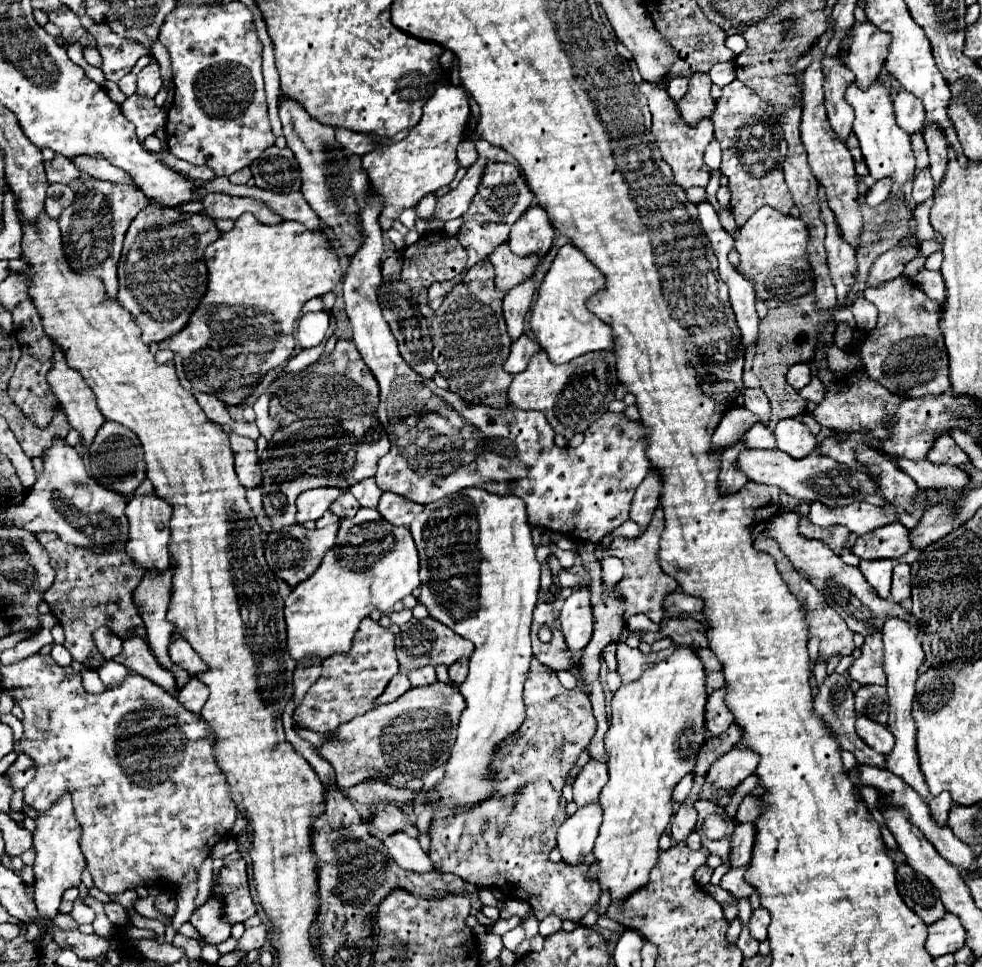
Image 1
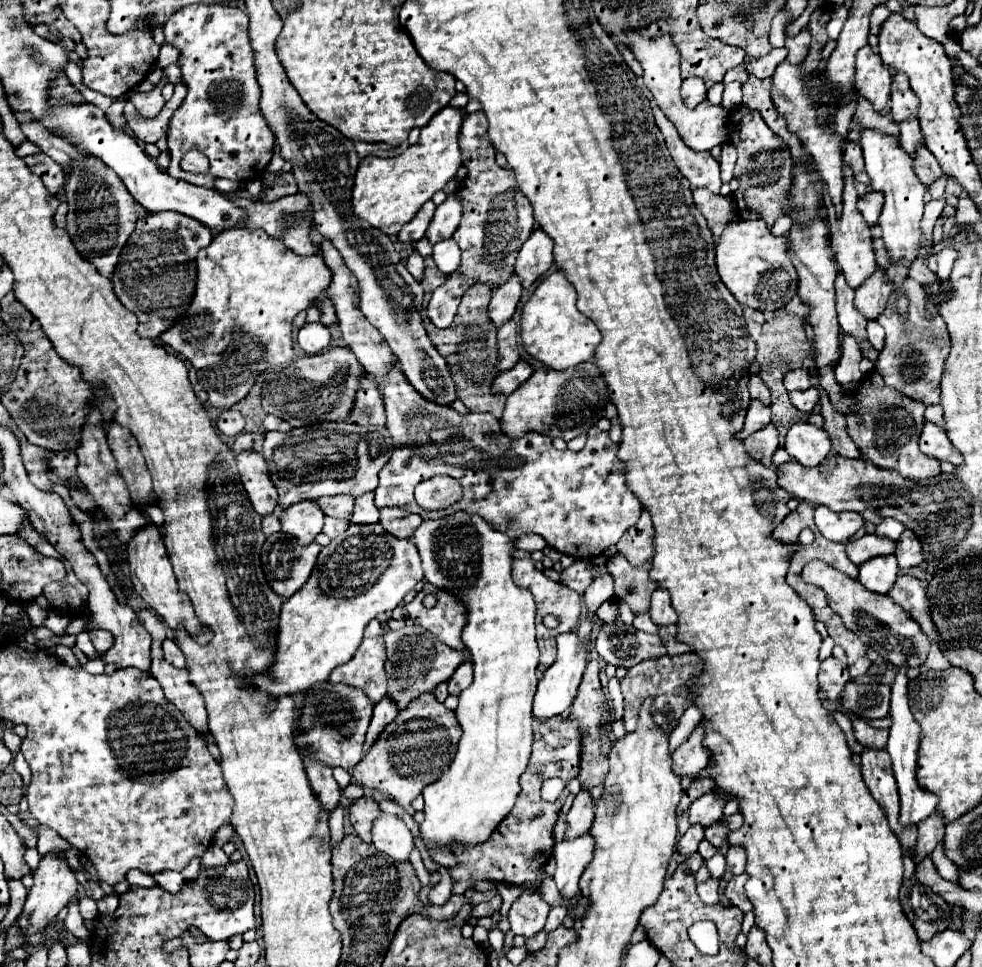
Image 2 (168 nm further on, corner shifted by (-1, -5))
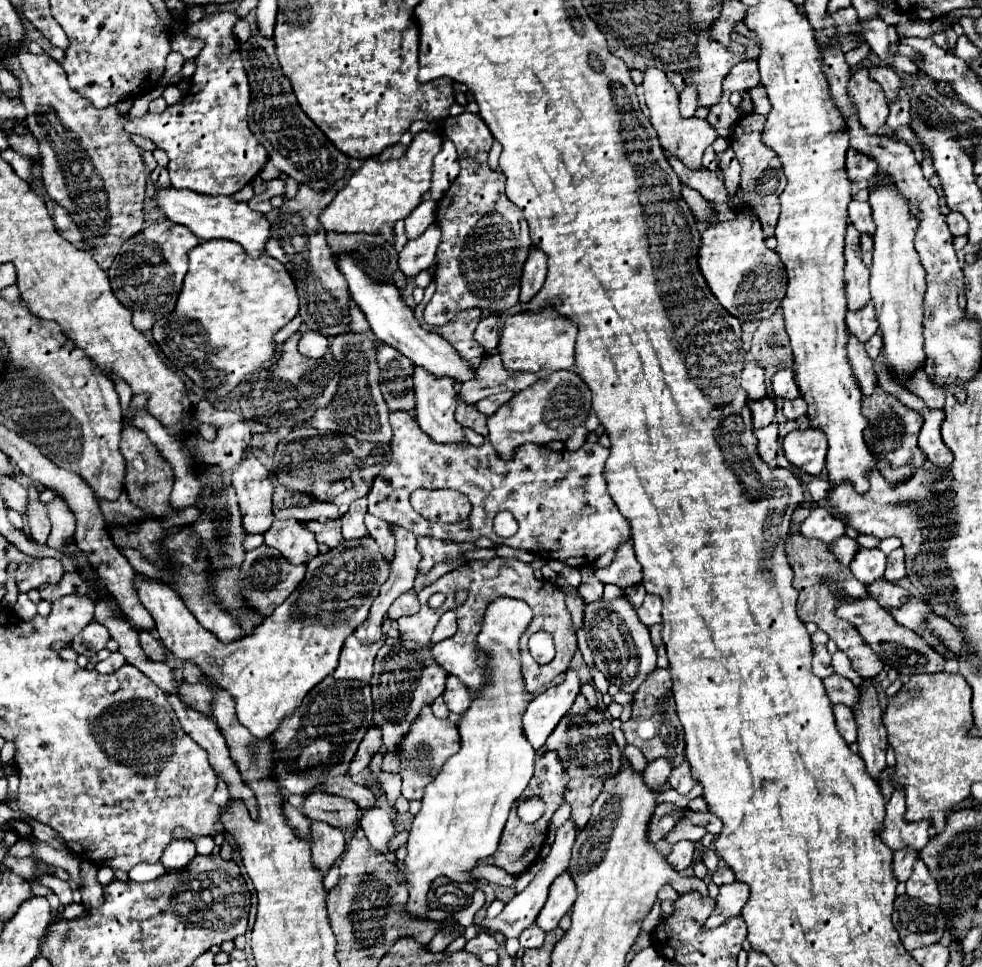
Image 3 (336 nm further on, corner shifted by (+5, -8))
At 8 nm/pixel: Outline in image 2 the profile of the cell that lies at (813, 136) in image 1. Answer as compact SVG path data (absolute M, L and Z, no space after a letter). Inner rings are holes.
M844 167L844 211L842 211L842 217L838 219L836 213L834 213L834 207L832 203L828 201L828 221L830 221L830 229L832 229L832 249L836 251L836 261L840 265L840 271L844 273L846 277L846 283L850 287L860 287L876 269L876 259L874 259L874 249L872 249L872 237L870 237L870 227L868 223L864 221L862 213L856 209L856 203L858 203L858 195L856 195L856 189L854 189L854 179L852 179L852 169L850 167Z

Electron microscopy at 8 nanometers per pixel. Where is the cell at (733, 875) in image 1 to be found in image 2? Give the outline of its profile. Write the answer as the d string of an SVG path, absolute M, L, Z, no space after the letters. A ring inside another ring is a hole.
M746 873L732 877L732 879L728 881L728 885L726 885L726 891L724 891L724 895L726 895L728 901L730 901L730 905L740 907L744 913L752 911L752 903L748 901L748 897L746 897L746 893L744 893L744 883L746 883L746 879L748 879Z

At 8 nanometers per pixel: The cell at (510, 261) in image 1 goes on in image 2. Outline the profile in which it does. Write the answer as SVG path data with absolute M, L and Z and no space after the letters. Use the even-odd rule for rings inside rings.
M514 275L506 285L494 291L488 307L488 317L496 327L502 327L502 323L506 323L506 319L514 315L516 305L520 301L520 293L522 293L522 287L518 281L518 275Z

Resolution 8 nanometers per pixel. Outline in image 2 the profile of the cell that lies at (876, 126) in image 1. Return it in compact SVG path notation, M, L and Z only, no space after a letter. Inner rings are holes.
M862 131L860 147L864 151L866 161L866 173L870 177L870 185L874 191L880 191L884 195L884 207L878 217L878 225L882 227L882 239L884 247L890 255L890 267L884 271L884 279L894 283L898 291L898 311L900 315L908 313L908 299L906 293L902 293L902 283L908 279L910 263L918 257L918 251L922 247L922 231L920 221L924 215L924 193L926 187L920 183L912 169L910 155L892 139L890 135L882 135L878 131Z

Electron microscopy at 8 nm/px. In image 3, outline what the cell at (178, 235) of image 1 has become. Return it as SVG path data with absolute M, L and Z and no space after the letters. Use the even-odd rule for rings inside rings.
M168 220L154 222L124 242L108 274L116 298L122 306L132 310L132 324L136 330L152 330L158 320L170 316L188 270L188 252L198 244L200 240L186 226L172 224Z

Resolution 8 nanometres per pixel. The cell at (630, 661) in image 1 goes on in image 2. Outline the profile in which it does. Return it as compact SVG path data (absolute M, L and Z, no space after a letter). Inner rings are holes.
M694 653L674 655L674 657L660 657L660 659L648 659L638 663L636 667L628 669L626 679L622 681L622 693L624 693L624 727L626 733L636 731L638 723L638 707L644 703L644 699L654 699L652 715L658 727L666 733L672 733L682 717L682 713L692 705L692 695L688 693L686 681L690 681L696 673L702 671L702 663Z

